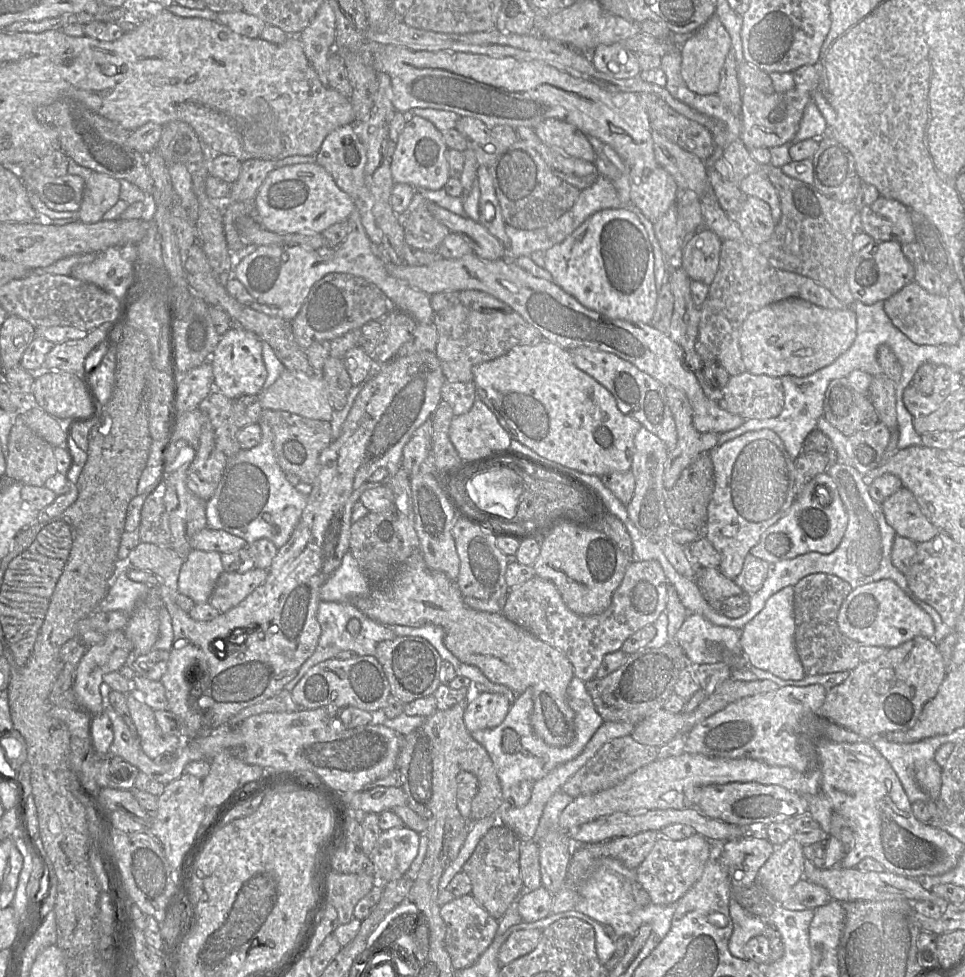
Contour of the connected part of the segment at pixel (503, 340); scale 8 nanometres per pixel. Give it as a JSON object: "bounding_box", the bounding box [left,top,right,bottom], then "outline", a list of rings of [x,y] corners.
{"bounding_box":[433,303,544,382],"outline":[[[460,303],[436,312],[433,323],[438,333],[435,354],[449,382],[472,382],[475,365],[498,358],[515,346],[535,345],[544,339],[538,329],[514,310],[485,313]]]}

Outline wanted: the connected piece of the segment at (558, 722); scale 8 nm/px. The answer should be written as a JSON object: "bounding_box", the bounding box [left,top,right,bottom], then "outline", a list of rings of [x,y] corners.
{"bounding_box":[351,551,575,747],"outline":[[[421,551],[411,555],[401,564],[385,585],[372,587],[368,595],[354,598],[351,602],[369,618],[384,625],[419,626],[431,623],[441,626],[445,631],[445,646],[460,661],[477,666],[490,681],[505,685],[516,694],[532,688],[534,705],[531,725],[548,746],[563,747],[573,742],[575,712],[569,705],[567,690],[574,677],[574,669],[566,655],[509,620],[502,612],[488,613],[468,607],[456,581],[451,580],[441,571],[428,568]]]}

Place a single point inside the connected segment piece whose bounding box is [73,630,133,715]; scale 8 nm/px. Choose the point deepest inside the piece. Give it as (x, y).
(115, 651)

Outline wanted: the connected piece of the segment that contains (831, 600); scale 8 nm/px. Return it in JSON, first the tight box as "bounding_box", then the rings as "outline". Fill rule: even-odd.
{"bounding_box":[794,573,862,675],"outline":[[[827,573],[810,574],[794,586],[796,647],[806,675],[829,674],[845,670],[852,671],[862,662],[859,655],[859,646],[861,644],[846,636],[840,630],[838,624],[841,605],[852,590],[852,586],[847,581]]]}

